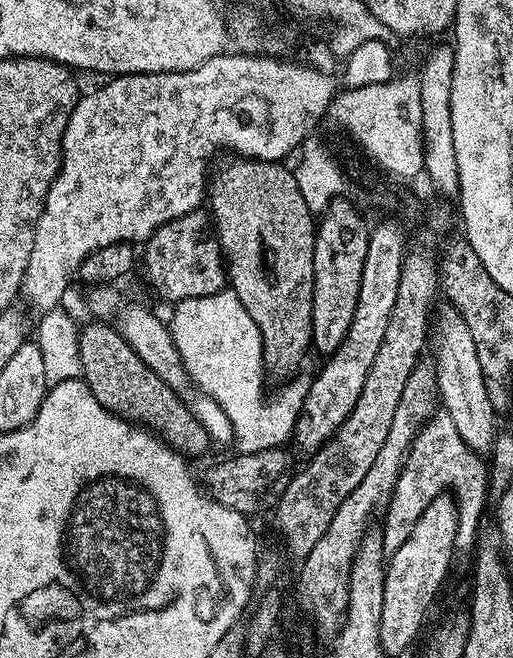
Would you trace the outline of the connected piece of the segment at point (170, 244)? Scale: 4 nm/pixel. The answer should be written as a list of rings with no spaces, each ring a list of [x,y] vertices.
[[[197,210],[194,212],[187,212],[185,216],[179,216],[178,218],[174,218],[170,222],[166,222],[161,226],[158,231],[153,234],[153,236],[149,236],[146,243],[142,248],[142,268],[144,264],[144,276],[148,279],[148,284],[153,288],[154,291],[157,292],[158,295],[161,296],[164,300],[172,300],[171,302],[179,302],[185,300],[186,298],[202,298],[203,296],[209,296],[210,294],[214,294],[215,292],[223,292],[225,291],[226,285],[229,283],[228,278],[228,269],[226,267],[226,261],[220,250],[220,241],[216,239],[216,234],[214,231],[213,221],[210,219],[209,213],[204,210]]]

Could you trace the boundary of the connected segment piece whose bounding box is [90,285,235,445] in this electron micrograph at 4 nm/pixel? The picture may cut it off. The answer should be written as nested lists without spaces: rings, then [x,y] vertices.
[[[101,285],[99,289],[93,289],[90,300],[90,308],[93,312],[91,315],[103,320],[113,319],[112,316],[116,315],[118,320],[116,321],[116,327],[123,334],[123,337],[126,338],[127,342],[129,342],[131,348],[182,398],[191,413],[198,418],[198,422],[202,423],[209,439],[215,445],[216,443],[229,443],[231,445],[235,441],[235,432],[230,418],[226,416],[226,412],[218,406],[218,402],[214,401],[212,396],[199,391],[196,385],[192,383],[192,379],[189,378],[188,371],[185,369],[184,363],[181,360],[181,355],[178,354],[177,347],[174,346],[172,331],[169,325],[165,321],[163,323],[152,311],[140,304],[132,305],[130,311],[120,310],[122,296],[117,290],[118,288],[113,285]]]

